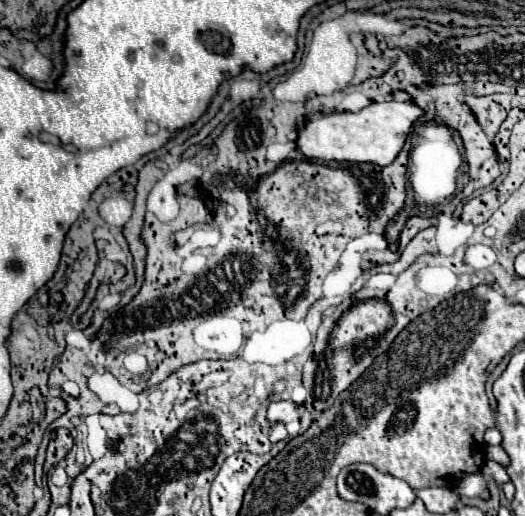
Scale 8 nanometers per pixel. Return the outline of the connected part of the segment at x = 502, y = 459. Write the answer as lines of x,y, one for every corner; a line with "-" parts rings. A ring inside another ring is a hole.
487,446
485,448
485,456
491,458
491,460
495,460
495,462
499,462
501,466
509,464
509,458
507,458
507,454
505,454
505,450
501,446

